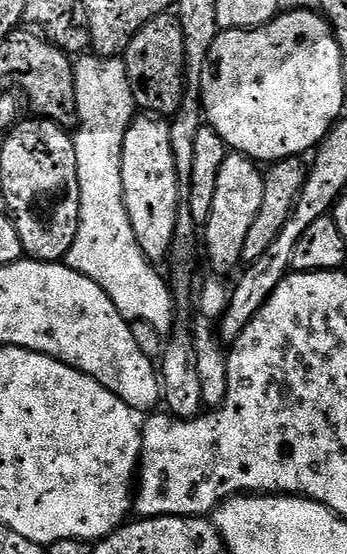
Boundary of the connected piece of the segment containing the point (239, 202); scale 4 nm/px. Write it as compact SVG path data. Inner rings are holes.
M228 154L225 162L221 162L221 174L217 174L213 210L201 232L206 263L208 260L215 271L212 273L234 273L240 267L245 237L249 235L249 229L253 226L253 218L257 218L257 210L261 210L261 198L265 198L265 186L260 165L249 156Z

